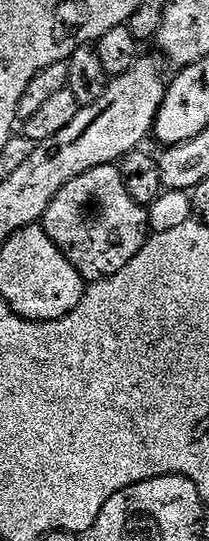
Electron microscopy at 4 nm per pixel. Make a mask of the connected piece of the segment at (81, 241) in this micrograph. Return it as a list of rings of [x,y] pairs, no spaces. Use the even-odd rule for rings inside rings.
[[[116,165],[94,167],[78,179],[70,179],[44,212],[42,228],[88,283],[123,273],[150,240],[148,210],[130,195]]]

